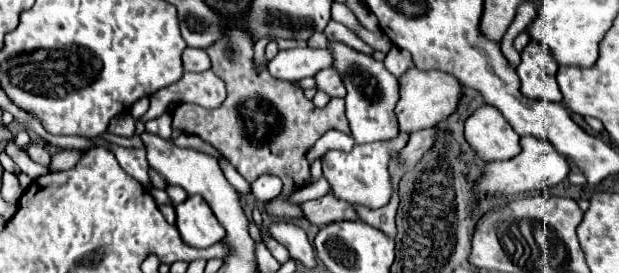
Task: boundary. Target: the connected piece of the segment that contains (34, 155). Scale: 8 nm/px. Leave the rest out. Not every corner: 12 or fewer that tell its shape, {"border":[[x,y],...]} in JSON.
{"border":[[31,144],[25,148],[33,162],[49,166],[51,156],[45,148]]}

